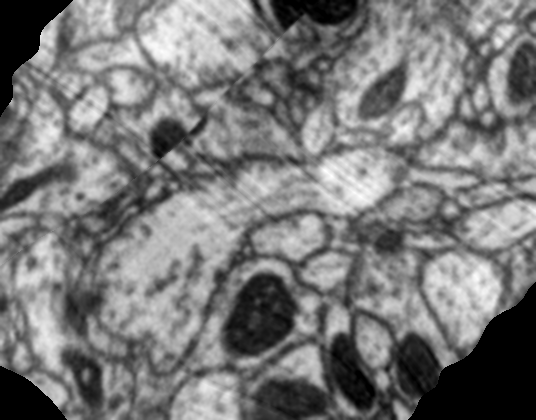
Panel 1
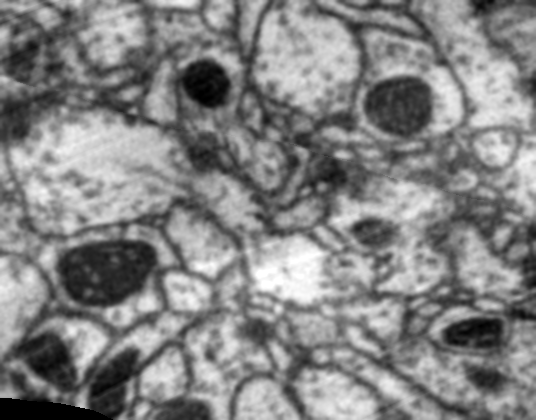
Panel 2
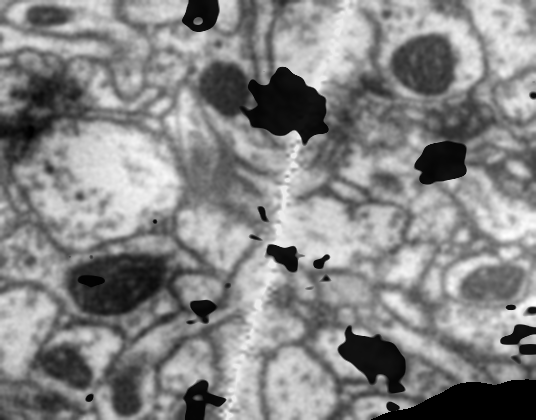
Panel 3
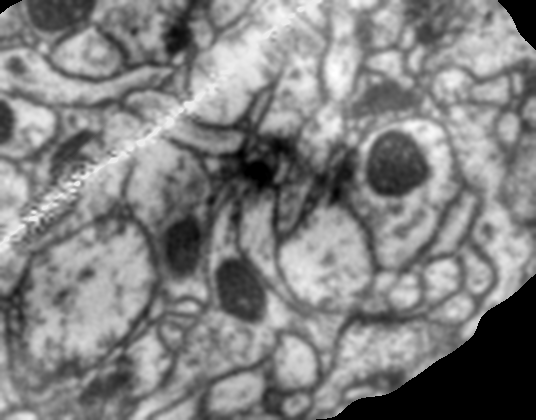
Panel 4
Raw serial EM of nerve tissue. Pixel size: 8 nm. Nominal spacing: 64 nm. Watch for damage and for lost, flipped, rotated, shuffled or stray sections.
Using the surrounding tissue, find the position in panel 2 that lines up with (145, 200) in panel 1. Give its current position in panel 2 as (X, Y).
(102, 97)

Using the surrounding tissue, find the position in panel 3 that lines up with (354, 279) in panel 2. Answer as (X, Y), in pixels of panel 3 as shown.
(376, 230)

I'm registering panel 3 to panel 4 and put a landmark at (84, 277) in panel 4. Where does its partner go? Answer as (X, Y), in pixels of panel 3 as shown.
(103, 196)

